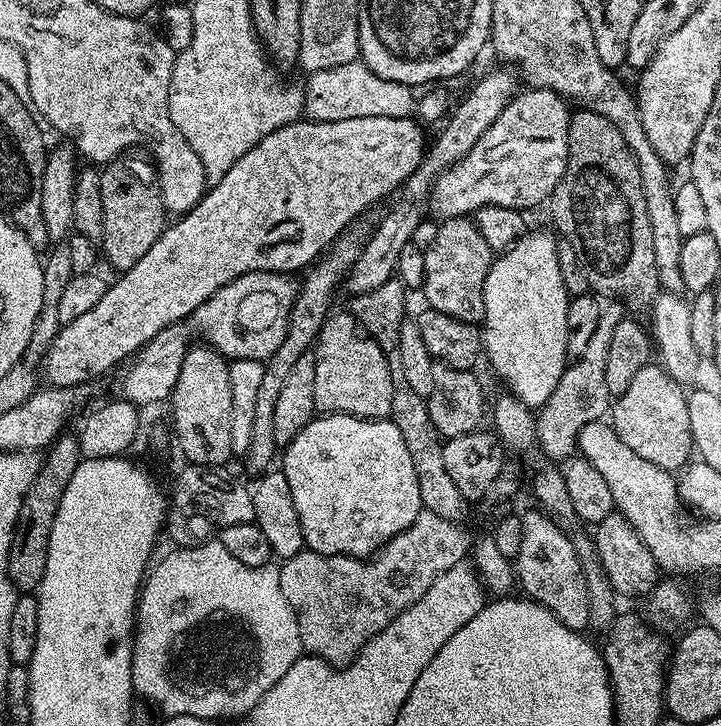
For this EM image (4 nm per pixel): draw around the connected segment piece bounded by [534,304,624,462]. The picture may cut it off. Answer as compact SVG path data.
M606 304L600 312L597 329L586 346L585 353L569 363L554 388L553 394L537 413L534 436L543 450L550 458L562 462L569 459L579 445L582 426L590 422L603 419L611 409L612 397L606 383L607 351L610 350L611 337L618 322L623 320L624 312L614 304Z

